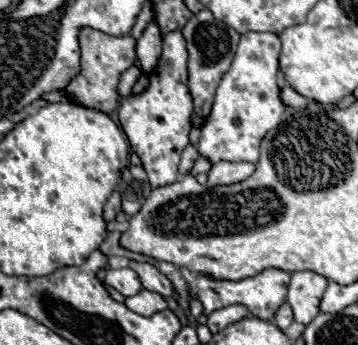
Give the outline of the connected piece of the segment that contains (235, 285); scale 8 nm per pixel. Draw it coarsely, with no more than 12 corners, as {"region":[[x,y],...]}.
{"region":[[267,268],[245,280],[195,278],[205,314],[245,304],[273,320],[289,272]]}

